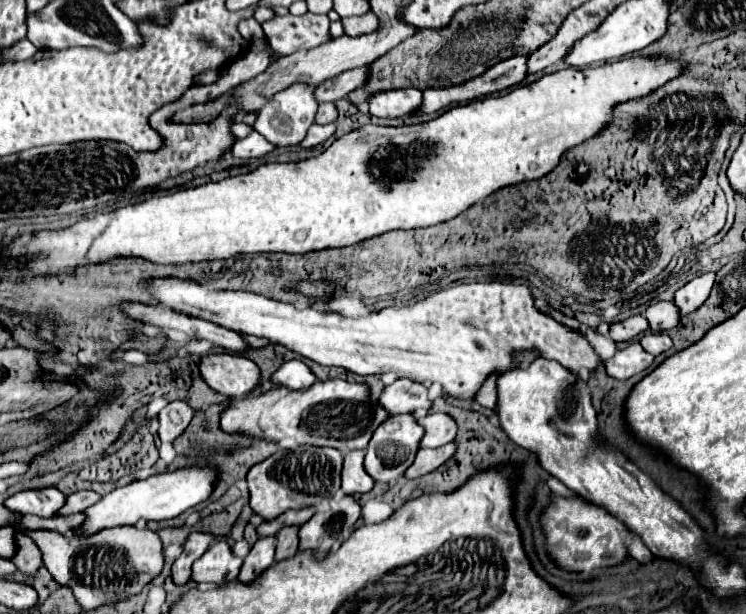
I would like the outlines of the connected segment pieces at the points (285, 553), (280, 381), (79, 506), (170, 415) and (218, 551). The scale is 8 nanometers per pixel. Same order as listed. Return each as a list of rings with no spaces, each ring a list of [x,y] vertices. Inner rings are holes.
[[[283,527],[283,529],[277,533],[275,561],[289,559],[289,557],[293,557],[293,555],[297,553],[297,543],[299,543],[297,531],[299,531],[299,527]]]
[[[293,359],[293,361],[285,361],[271,377],[273,385],[285,385],[289,389],[305,389],[309,385],[313,385],[317,381],[317,377],[311,373],[311,369]]]
[[[77,491],[77,493],[73,493],[73,495],[67,497],[67,501],[65,501],[65,505],[61,507],[59,515],[81,513],[81,511],[85,511],[87,507],[91,507],[93,503],[97,503],[99,499],[101,499],[101,495],[95,493],[95,491]]]
[[[173,401],[169,403],[159,415],[159,439],[161,443],[171,443],[173,439],[177,439],[187,425],[191,423],[195,411],[185,403],[185,401]]]
[[[219,539],[215,547],[207,549],[205,555],[193,563],[193,581],[225,585],[237,579],[241,563],[243,561],[231,553],[229,543],[225,539]]]

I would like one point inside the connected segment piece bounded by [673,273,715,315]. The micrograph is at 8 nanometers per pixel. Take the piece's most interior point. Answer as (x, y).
(693, 295)

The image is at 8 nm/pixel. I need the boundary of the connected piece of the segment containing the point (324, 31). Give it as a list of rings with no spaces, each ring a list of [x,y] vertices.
[[[305,13],[301,17],[275,15],[271,21],[265,21],[263,33],[271,43],[273,59],[291,55],[299,49],[313,49],[329,41],[329,17]]]

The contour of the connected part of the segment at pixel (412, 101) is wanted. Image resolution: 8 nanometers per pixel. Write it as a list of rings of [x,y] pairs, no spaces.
[[[413,87],[377,93],[369,99],[369,113],[375,117],[387,117],[387,119],[409,117],[417,113],[417,107],[421,107],[421,99],[423,99],[423,93]]]

